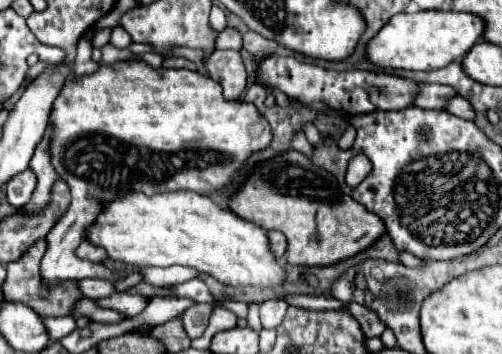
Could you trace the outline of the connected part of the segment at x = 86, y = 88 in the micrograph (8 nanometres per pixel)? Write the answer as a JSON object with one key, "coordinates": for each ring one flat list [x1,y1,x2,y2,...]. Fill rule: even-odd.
{"coordinates":[[143,60,101,64,93,74,67,78,57,94,57,100,53,102,49,120,53,126,49,140,51,164,71,188,71,204,45,236,47,252,41,260,41,282,47,288,79,278,103,278,109,282,125,278,123,272,114,273,102,264,87,262,75,256,75,248,79,246,79,240,83,240,83,230,95,222,103,200,113,200,117,194,133,190,149,196,179,190,193,190,197,194,223,190,231,184,231,180,237,178,237,168,245,164,251,152,263,150,271,142,271,126,253,104,225,100,221,86,199,72,185,68,151,68]]}

